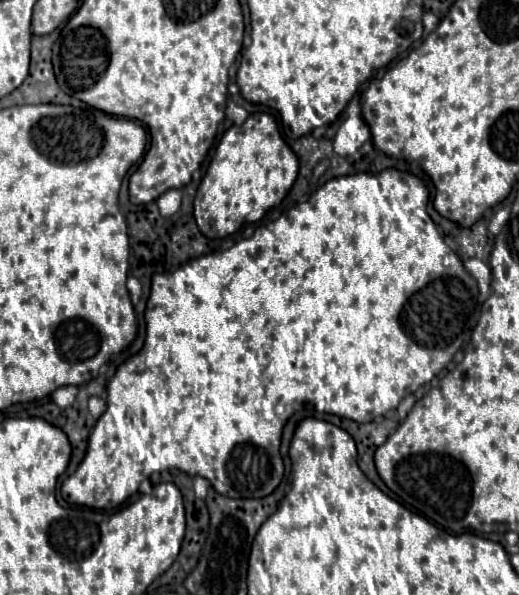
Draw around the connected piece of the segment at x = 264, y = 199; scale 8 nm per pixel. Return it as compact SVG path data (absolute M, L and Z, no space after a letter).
M252 114L242 126L232 126L220 140L208 172L198 186L194 200L194 218L206 238L224 238L240 230L248 222L258 222L270 208L278 206L298 176L298 158L292 148L282 140L278 124L272 114Z

